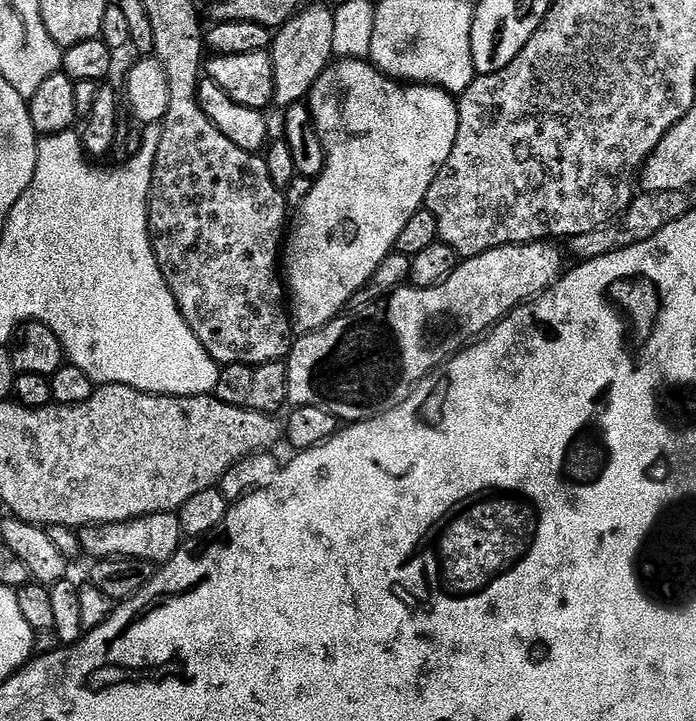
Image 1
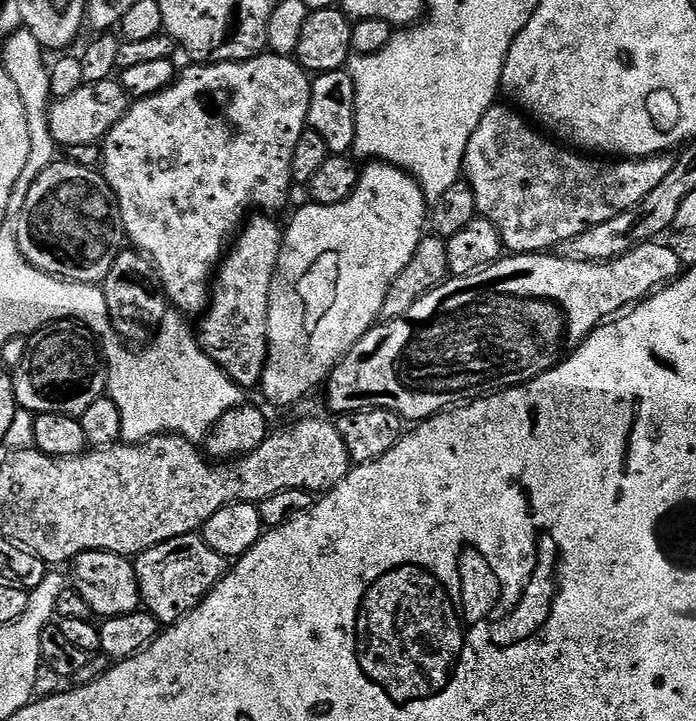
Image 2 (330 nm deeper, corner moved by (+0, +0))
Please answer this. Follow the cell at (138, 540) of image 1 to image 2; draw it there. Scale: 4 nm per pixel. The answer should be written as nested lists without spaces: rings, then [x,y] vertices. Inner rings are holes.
[[[193,534],[182,538],[170,538],[170,542],[162,542],[158,546],[150,546],[150,550],[140,553],[134,560],[138,590],[143,607],[158,618],[161,625],[177,624],[183,616],[189,616],[191,612],[215,588],[218,581],[223,578],[226,571],[226,558],[214,550],[204,541],[203,535]]]

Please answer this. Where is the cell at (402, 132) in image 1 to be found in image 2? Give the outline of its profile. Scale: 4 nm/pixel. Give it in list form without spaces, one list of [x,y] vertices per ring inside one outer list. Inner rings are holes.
[[[368,162],[363,165],[360,181],[354,190],[354,194],[350,194],[350,198],[346,198],[346,202],[342,202],[338,206],[322,206],[321,204],[314,204],[309,202],[304,208],[297,208],[291,213],[292,221],[289,222],[288,228],[283,229],[284,241],[280,244],[280,253],[278,254],[278,266],[274,270],[274,278],[270,282],[270,314],[268,315],[268,361],[264,367],[264,377],[260,379],[259,387],[264,388],[264,396],[272,404],[296,404],[303,398],[307,392],[312,392],[316,387],[323,385],[327,381],[328,376],[332,373],[336,363],[344,357],[344,355],[354,347],[365,334],[372,329],[373,324],[380,320],[380,311],[382,310],[382,302],[386,302],[386,290],[390,290],[390,282],[394,282],[394,278],[398,278],[398,274],[402,274],[402,266],[406,266],[406,262],[410,262],[410,258],[414,254],[414,250],[418,250],[418,242],[425,235],[426,232],[426,217],[430,212],[430,204],[426,199],[424,191],[420,189],[420,183],[412,176],[408,175],[403,168],[397,168],[394,164],[386,164],[383,162]]]

